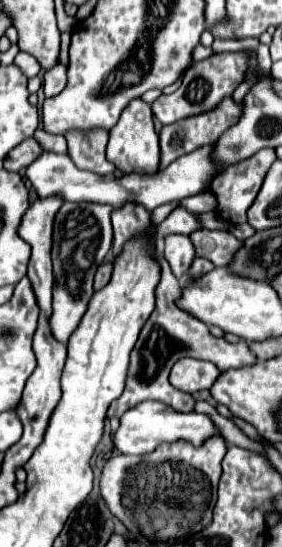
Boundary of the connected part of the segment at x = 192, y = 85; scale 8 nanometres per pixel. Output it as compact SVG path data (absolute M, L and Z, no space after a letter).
M225 51L225 53L213 53L207 59L195 61L183 75L181 79L181 87L171 93L171 95L161 95L155 103L153 103L153 113L155 117L163 123L169 125L173 121L179 121L181 117L189 117L189 115L197 115L197 113L205 113L213 107L219 105L221 97L231 95L237 85L243 81L245 71L249 67L249 53L247 51Z

